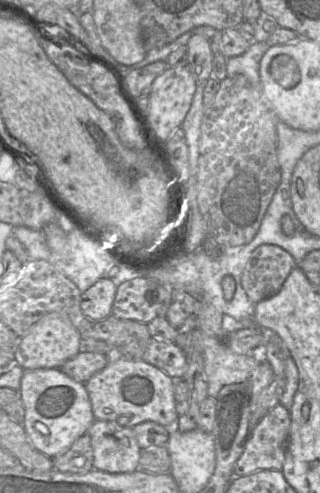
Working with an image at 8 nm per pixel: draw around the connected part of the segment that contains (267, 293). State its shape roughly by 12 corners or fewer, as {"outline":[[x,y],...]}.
{"outline":[[262,244],[241,285],[254,303],[277,294],[296,267],[291,254]]}

